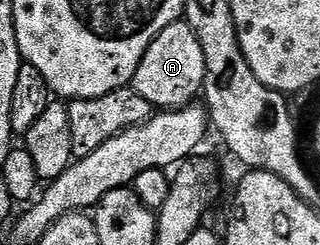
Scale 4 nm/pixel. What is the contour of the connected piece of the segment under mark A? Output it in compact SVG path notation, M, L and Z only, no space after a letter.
M179 20L168 24L168 28L152 40L148 52L144 52L144 60L140 60L140 68L136 68L132 88L148 100L151 108L182 110L202 94L205 75L204 48L200 48L200 40L196 40L196 32L192 32L189 24Z

